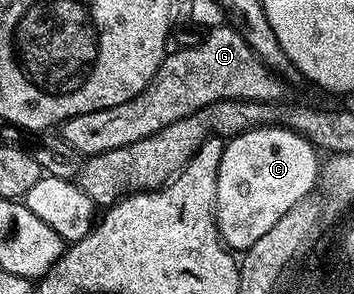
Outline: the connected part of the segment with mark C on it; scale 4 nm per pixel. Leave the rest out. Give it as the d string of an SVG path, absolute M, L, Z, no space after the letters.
M256 127L232 136L225 143L223 157L217 170L217 232L226 247L244 253L249 247L257 247L264 235L282 226L281 218L301 197L316 187L319 168L319 152L311 141L286 127Z

